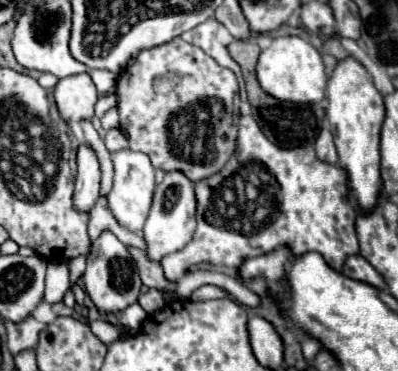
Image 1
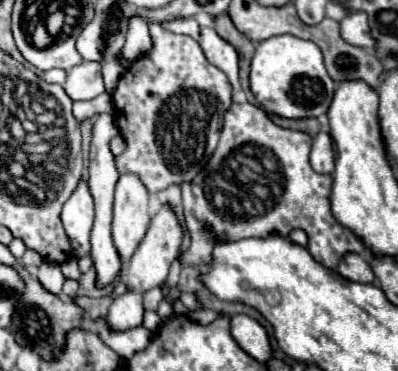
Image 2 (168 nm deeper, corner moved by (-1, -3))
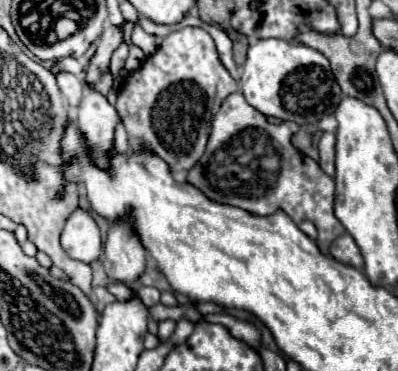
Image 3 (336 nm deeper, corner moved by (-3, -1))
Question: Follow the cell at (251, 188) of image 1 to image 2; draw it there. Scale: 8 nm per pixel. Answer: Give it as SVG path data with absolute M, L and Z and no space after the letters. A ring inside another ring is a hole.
M244 102L244 104L232 104L222 122L220 140L216 150L212 152L206 166L194 176L194 180L184 182L182 188L182 204L184 204L184 216L188 230L192 234L192 244L188 252L184 254L184 262L188 264L202 264L206 256L210 256L210 240L202 236L202 220L210 220L222 236L230 236L230 240L250 238L250 236L266 236L266 232L278 232L282 236L288 236L294 228L302 228L308 232L308 250L322 266L334 270L340 256L346 252L364 252L364 244L352 234L342 228L336 220L334 230L334 216L330 212L330 188L332 188L332 176L318 174L310 168L308 154L310 154L310 142L312 136L296 130L286 130L276 126L270 116L256 104Z

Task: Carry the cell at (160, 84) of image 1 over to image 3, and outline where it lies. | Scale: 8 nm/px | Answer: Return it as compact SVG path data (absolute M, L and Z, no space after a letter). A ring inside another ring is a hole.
M202 28L170 32L142 66L126 76L118 92L116 110L126 126L130 150L152 150L168 162L172 174L190 170L204 154L212 118L220 102L238 90L236 80L222 66L210 34Z

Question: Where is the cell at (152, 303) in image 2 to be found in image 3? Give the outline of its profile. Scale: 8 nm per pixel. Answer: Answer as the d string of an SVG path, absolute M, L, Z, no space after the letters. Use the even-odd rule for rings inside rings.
M142 286L142 288L138 288L138 294L140 294L142 302L144 302L148 308L152 308L154 304L158 304L158 302L160 302L160 292L158 292L156 288Z

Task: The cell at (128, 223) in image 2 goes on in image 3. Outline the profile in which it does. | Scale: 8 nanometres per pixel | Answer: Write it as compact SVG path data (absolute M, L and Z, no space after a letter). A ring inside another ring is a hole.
M112 222L104 244L104 270L118 282L132 282L144 272L146 250L132 234L132 222Z

